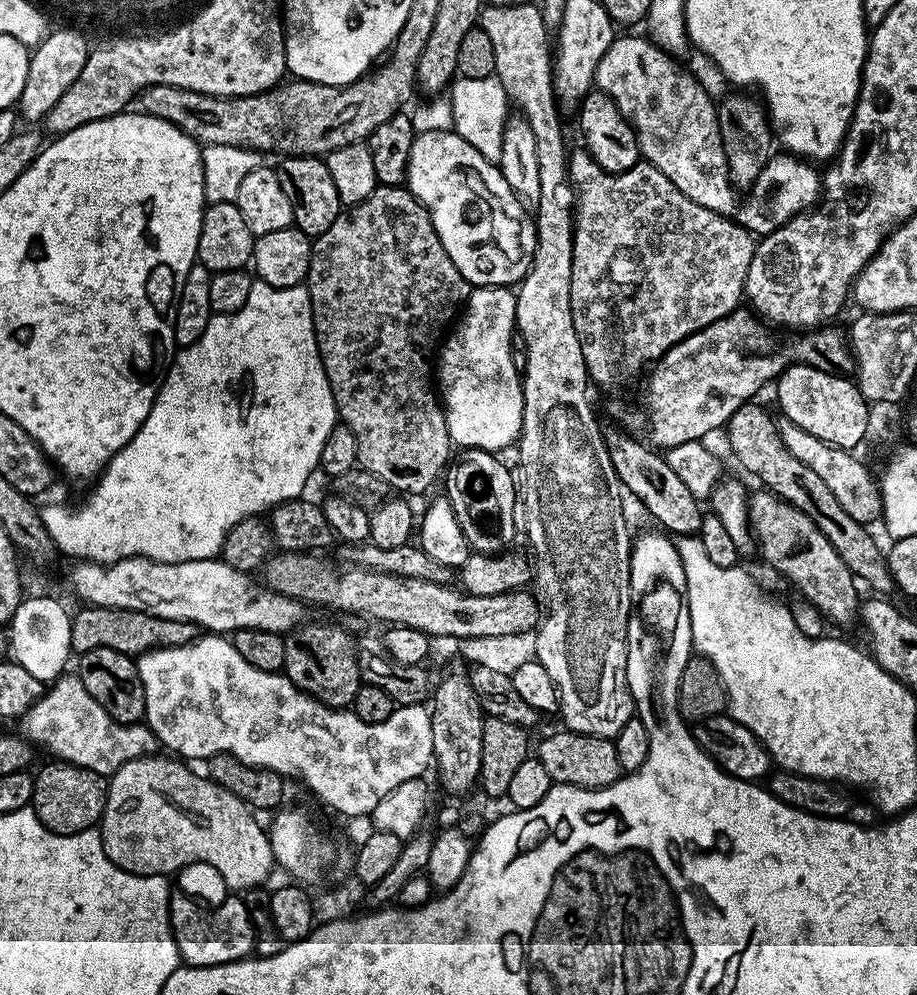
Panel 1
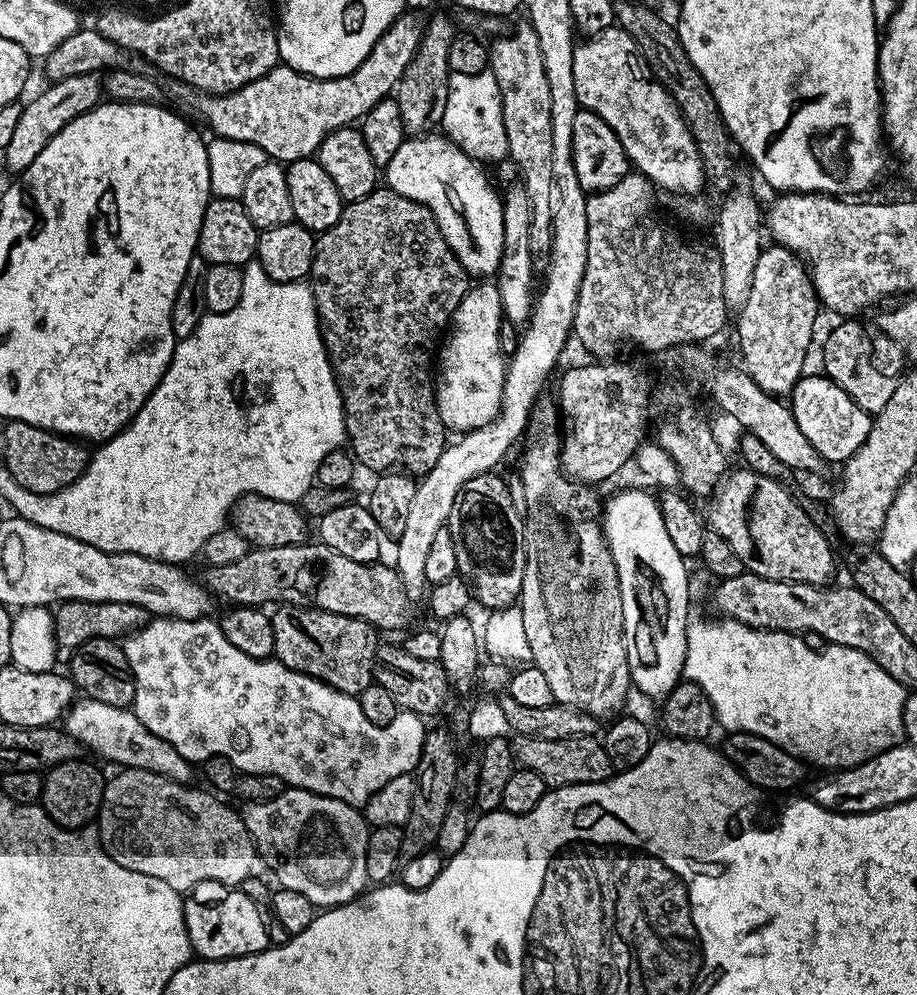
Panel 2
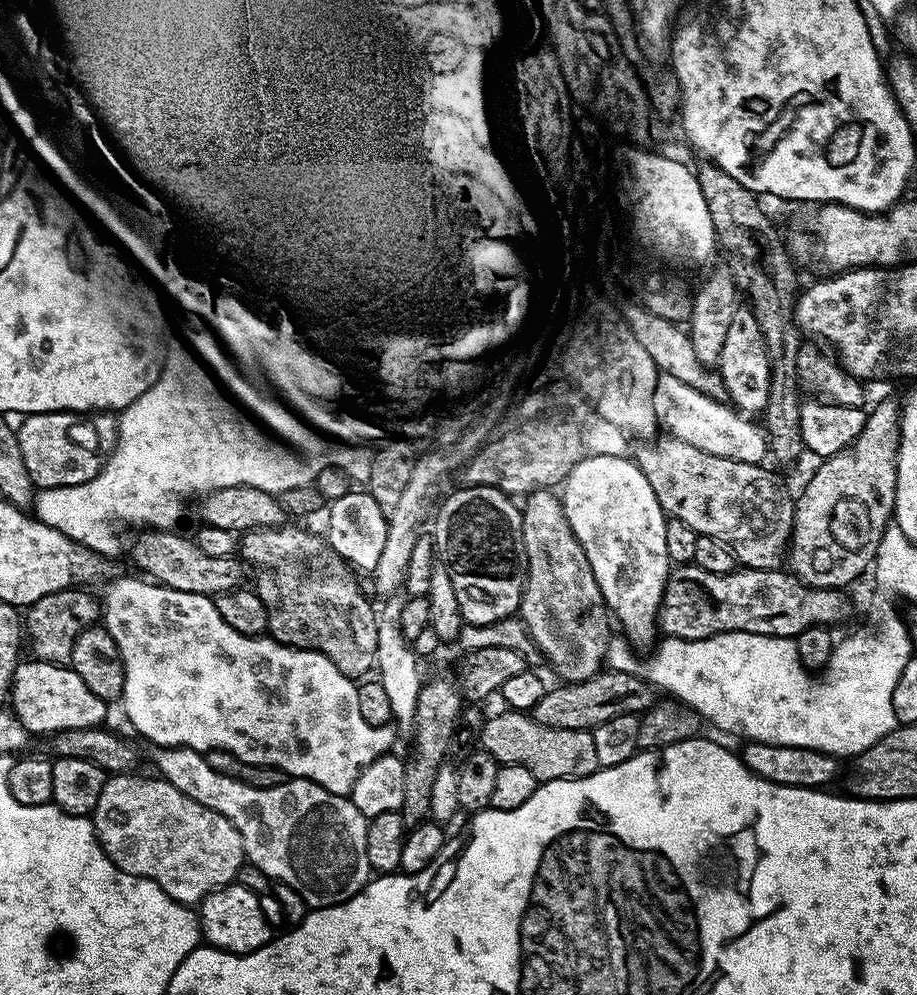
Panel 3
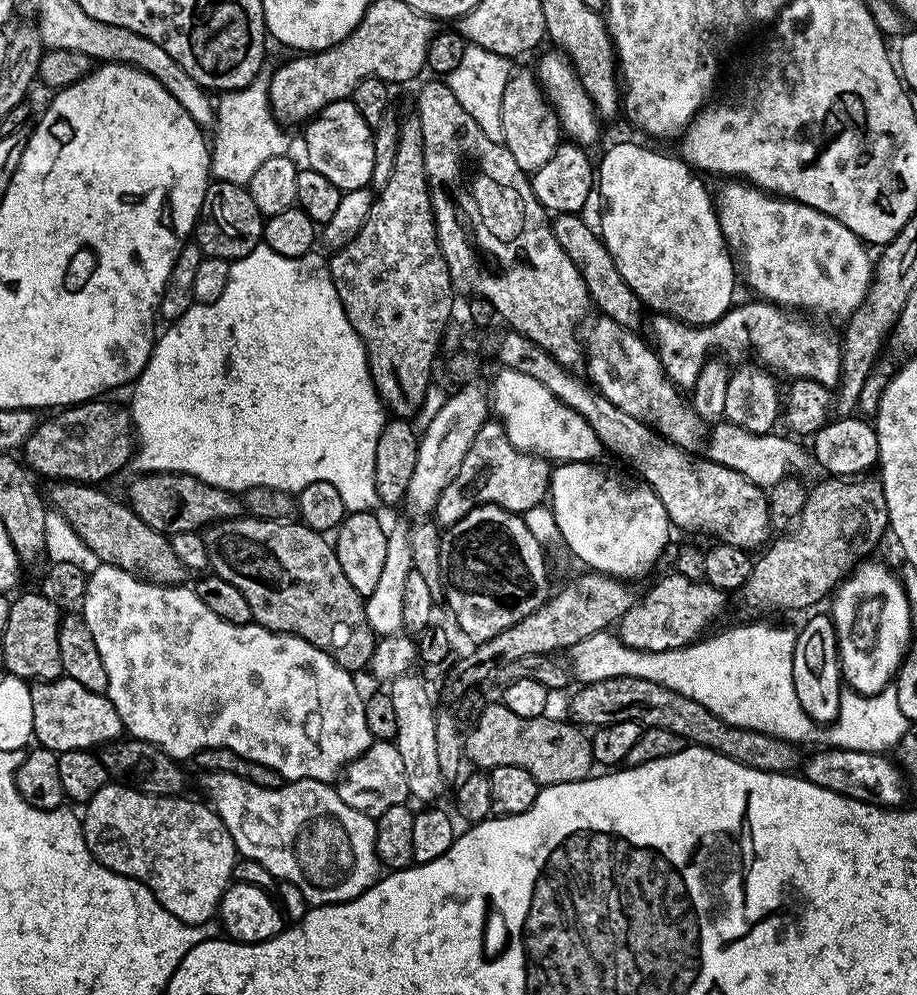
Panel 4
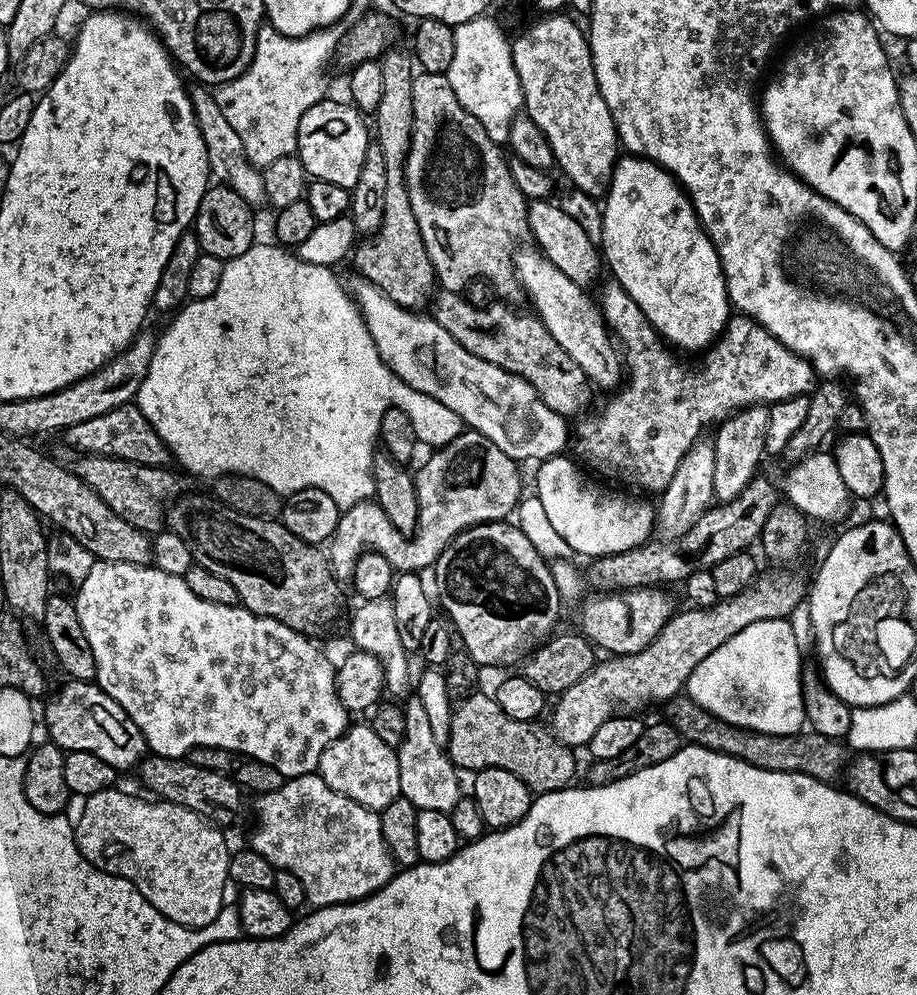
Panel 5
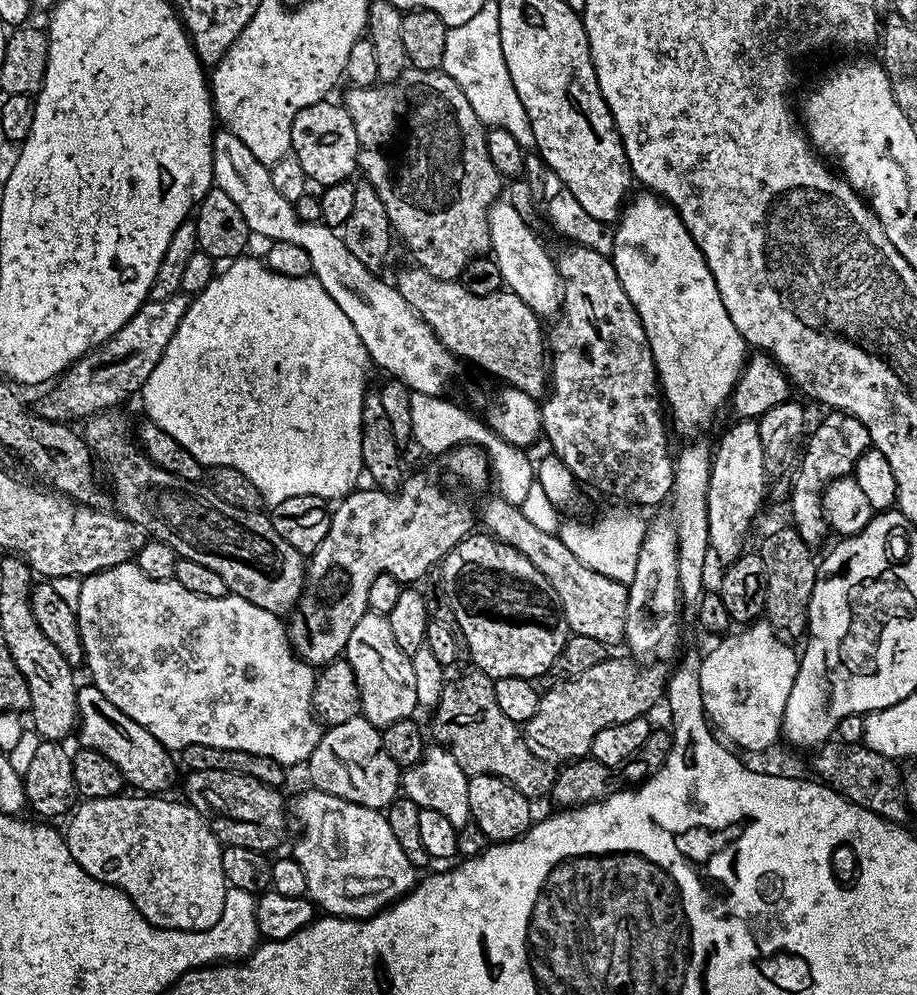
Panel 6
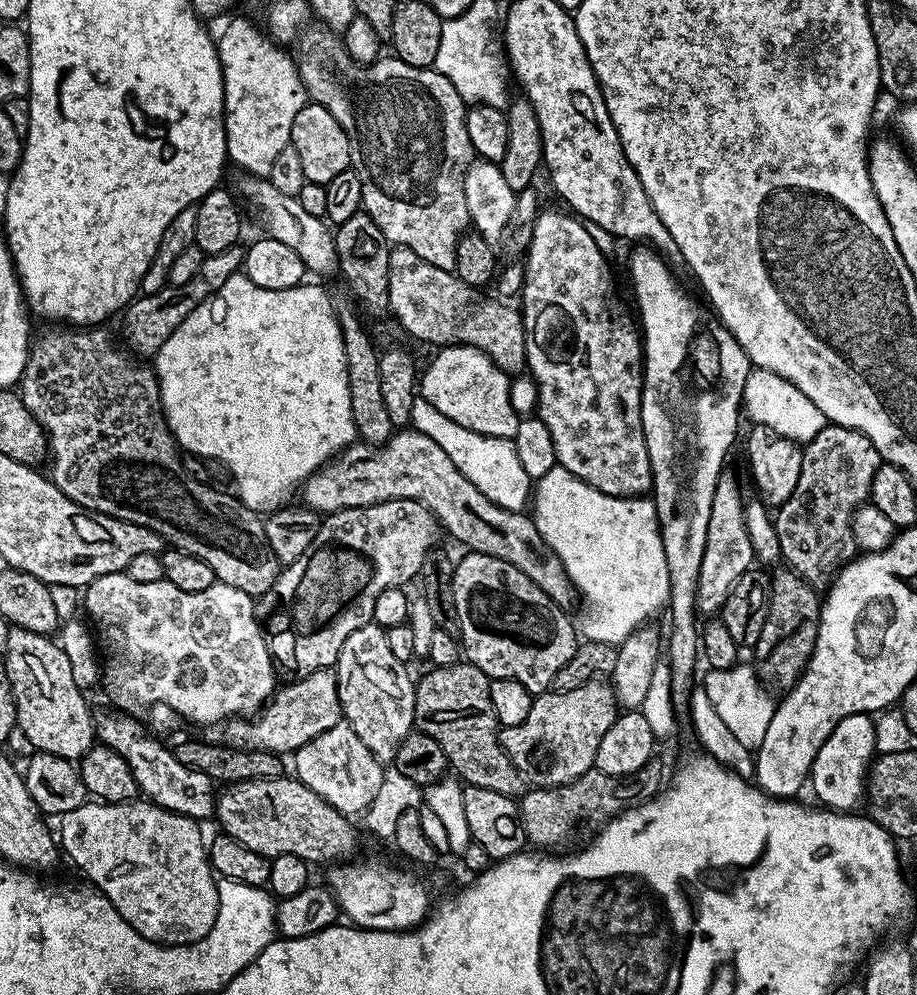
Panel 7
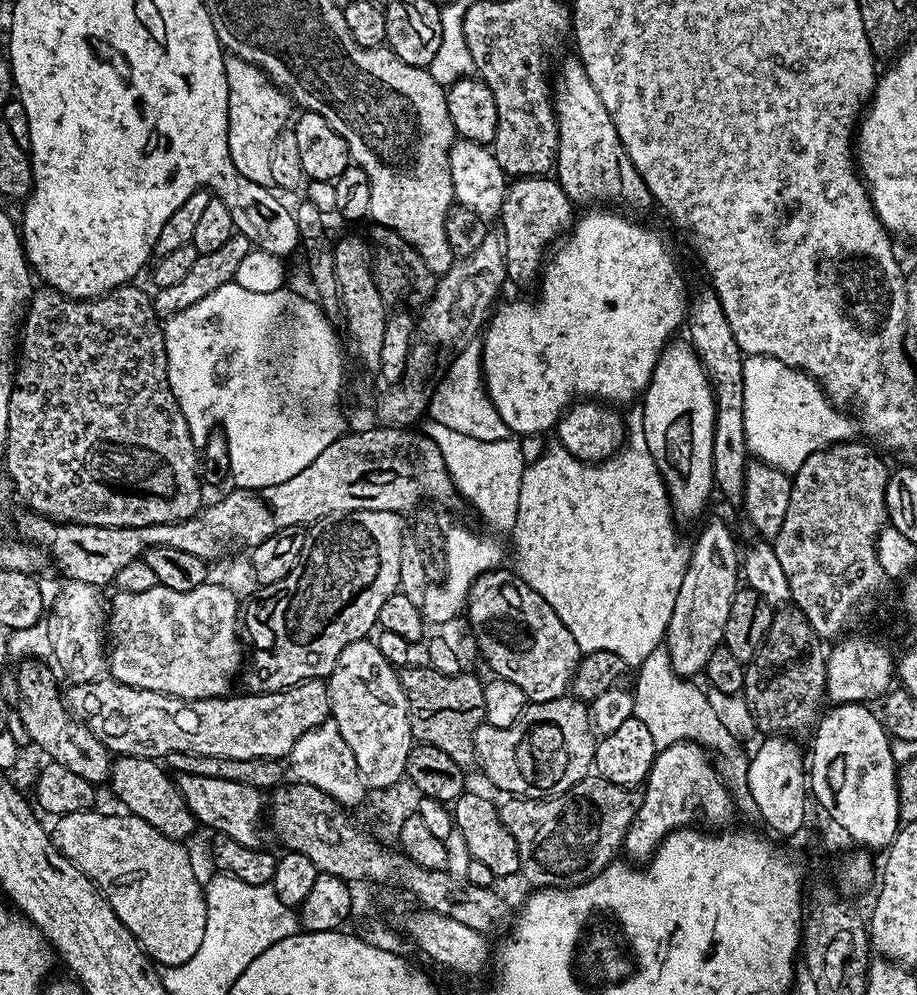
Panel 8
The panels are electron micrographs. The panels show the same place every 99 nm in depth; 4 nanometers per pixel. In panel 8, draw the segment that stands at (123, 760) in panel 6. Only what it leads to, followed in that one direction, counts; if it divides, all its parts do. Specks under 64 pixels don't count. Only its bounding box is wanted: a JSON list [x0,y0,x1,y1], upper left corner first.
[175,773,266,848]

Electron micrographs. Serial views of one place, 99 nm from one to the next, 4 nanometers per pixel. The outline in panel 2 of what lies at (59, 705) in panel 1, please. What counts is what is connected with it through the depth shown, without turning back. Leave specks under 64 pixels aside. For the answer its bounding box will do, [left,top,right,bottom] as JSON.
[62,698,193,784]

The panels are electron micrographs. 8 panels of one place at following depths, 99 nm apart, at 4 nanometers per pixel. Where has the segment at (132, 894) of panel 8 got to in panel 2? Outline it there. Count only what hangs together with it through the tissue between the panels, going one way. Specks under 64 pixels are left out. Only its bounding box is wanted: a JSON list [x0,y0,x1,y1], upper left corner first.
[98,768,258,894]

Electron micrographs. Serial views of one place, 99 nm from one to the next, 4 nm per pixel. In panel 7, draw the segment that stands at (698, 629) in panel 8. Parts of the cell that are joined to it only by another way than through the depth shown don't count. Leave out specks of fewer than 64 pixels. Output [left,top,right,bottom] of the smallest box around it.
[697,470,753,613]

